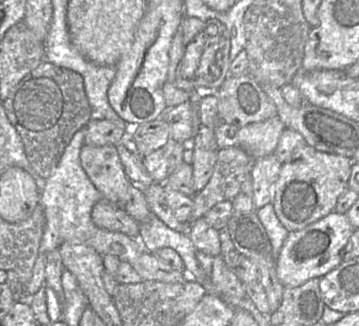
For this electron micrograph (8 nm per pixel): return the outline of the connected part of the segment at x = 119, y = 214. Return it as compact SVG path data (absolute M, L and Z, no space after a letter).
M106 198L98 201L92 208L91 218L102 229L121 232L132 238L139 237L139 224L120 206Z

